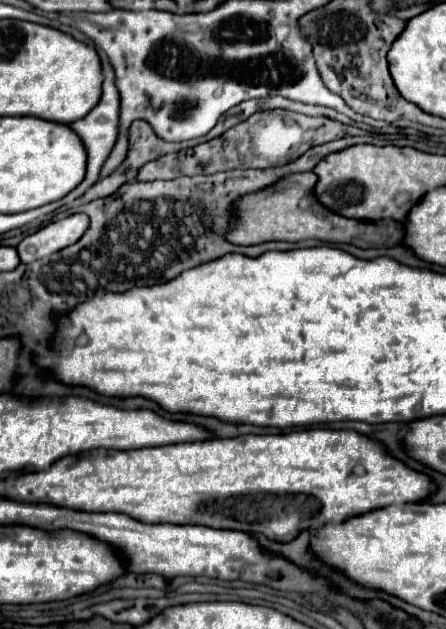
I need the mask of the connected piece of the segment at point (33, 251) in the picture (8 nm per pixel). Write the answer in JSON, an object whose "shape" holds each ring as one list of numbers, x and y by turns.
{"shape":[[75,213,69,215,61,221,55,221,43,229,39,229,33,235,27,235,19,245,19,257,23,263,33,263,35,259,47,257,55,251,61,251,63,247,69,247,71,243,77,243,83,235,83,231,87,231,87,223,89,217,83,213]]}

